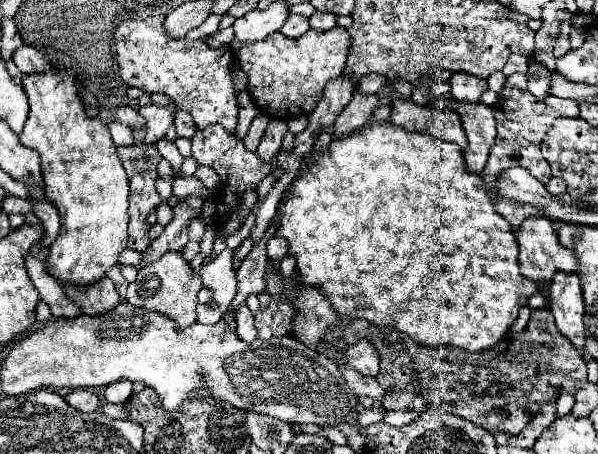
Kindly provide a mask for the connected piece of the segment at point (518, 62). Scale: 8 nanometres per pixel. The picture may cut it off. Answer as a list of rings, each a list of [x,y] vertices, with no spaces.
[[[511,54],[505,68],[503,68],[503,74],[505,76],[511,76],[515,72],[527,72],[527,64],[529,64],[529,58],[527,56],[519,56],[519,54]]]

